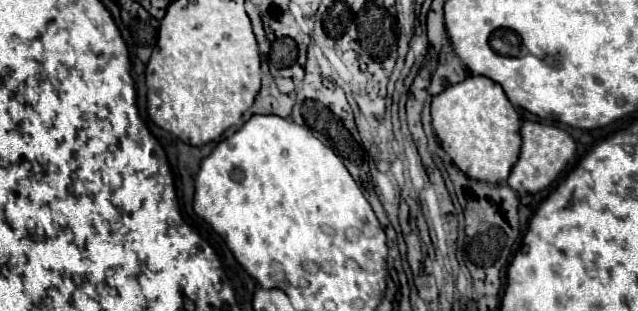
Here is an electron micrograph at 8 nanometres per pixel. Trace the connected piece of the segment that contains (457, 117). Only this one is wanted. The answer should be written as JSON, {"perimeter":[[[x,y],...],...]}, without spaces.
{"perimeter":[[[468,76],[464,82],[448,86],[444,92],[440,92],[432,100],[432,128],[434,128],[442,148],[446,150],[446,154],[466,176],[470,176],[474,180],[490,182],[490,184],[498,184],[498,180],[500,182],[508,180],[510,170],[516,164],[518,152],[520,152],[520,148],[518,148],[520,116],[518,116],[516,108],[508,102],[500,84],[492,82],[486,76]]]}

